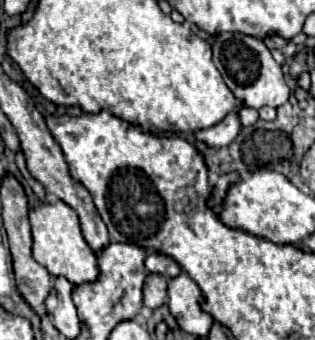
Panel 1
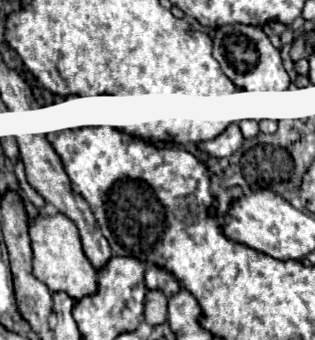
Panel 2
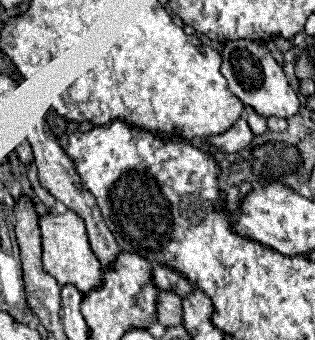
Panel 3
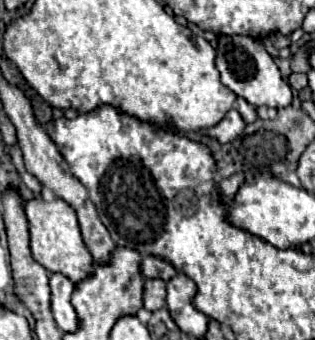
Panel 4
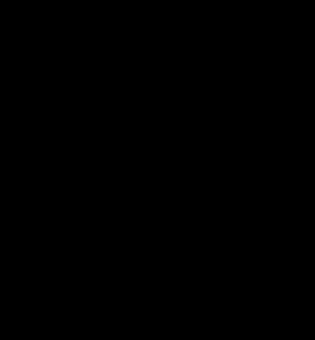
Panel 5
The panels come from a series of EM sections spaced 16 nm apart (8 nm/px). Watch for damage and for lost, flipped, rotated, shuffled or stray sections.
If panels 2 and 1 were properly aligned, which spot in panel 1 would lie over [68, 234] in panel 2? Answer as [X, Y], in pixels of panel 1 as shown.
[67, 220]

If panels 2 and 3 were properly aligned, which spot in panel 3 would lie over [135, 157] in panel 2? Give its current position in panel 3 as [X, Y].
[142, 152]

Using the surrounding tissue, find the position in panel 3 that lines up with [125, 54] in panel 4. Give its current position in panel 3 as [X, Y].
[136, 65]

